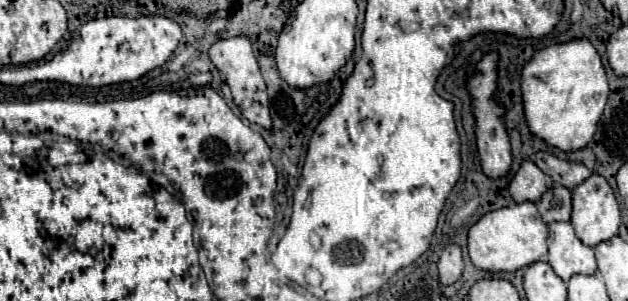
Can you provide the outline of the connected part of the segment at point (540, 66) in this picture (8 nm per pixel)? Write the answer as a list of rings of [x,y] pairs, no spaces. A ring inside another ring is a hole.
[[[589,40],[553,44],[537,52],[523,68],[521,90],[531,134],[565,152],[581,150],[591,142],[609,98],[605,68]]]

